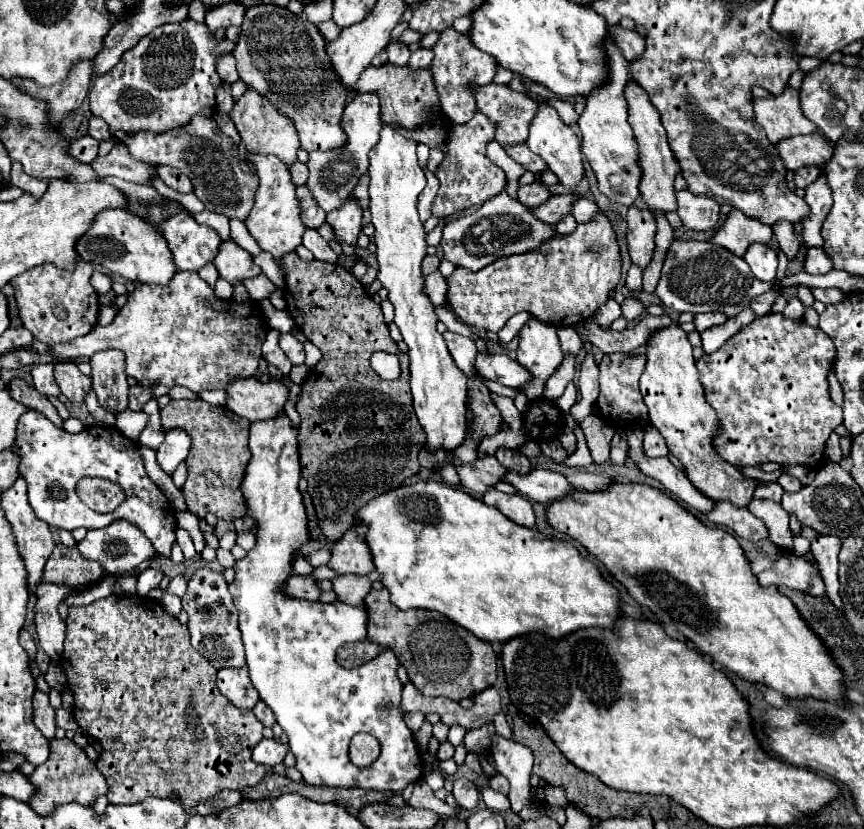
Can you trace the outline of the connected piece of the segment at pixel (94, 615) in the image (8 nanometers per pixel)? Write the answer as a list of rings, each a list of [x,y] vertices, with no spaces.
[[[111,593],[109,597],[93,601],[87,607],[69,607],[65,651],[63,651],[61,661],[63,661],[67,681],[69,681],[69,689],[71,689],[73,699],[75,699],[75,705],[73,705],[75,721],[89,737],[99,741],[101,747],[103,747],[101,759],[97,761],[97,769],[107,779],[107,785],[109,785],[107,799],[109,799],[109,803],[125,803],[125,805],[129,805],[129,803],[141,803],[147,797],[177,797],[187,809],[195,809],[199,801],[205,801],[205,799],[217,795],[223,789],[241,791],[245,787],[257,785],[265,777],[267,769],[261,767],[259,763],[253,763],[253,759],[251,759],[253,747],[263,739],[261,721],[249,709],[237,709],[237,707],[233,707],[233,703],[229,703],[229,699],[225,699],[221,695],[221,691],[215,685],[217,669],[209,661],[205,661],[201,657],[201,653],[197,653],[191,647],[187,627],[181,625],[177,617],[171,617],[161,607],[161,603],[155,603],[149,597],[141,599],[141,595],[129,595],[127,597],[127,595]]]

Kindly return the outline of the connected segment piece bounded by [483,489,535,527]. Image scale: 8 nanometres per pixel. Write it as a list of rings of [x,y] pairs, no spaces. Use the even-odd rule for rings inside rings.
[[[487,489],[485,495],[483,495],[483,501],[487,505],[497,507],[505,517],[515,521],[517,525],[523,525],[523,527],[533,527],[535,525],[533,507],[521,495],[507,495],[507,493],[501,493],[497,489]]]

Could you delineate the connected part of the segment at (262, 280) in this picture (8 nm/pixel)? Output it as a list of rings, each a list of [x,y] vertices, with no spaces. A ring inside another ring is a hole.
[[[259,275],[259,277],[245,279],[245,281],[243,281],[243,285],[247,287],[247,293],[249,293],[249,297],[251,297],[251,299],[255,299],[255,301],[261,301],[261,299],[269,297],[269,295],[275,291],[273,283],[271,283],[271,281],[269,281],[265,275]]]

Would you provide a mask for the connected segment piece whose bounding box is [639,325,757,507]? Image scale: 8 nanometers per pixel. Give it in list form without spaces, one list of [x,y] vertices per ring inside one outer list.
[[[679,325],[659,329],[647,339],[647,367],[639,379],[639,387],[645,405],[649,407],[649,421],[665,437],[669,453],[683,463],[685,475],[695,489],[715,503],[731,501],[735,507],[747,507],[753,499],[757,483],[743,477],[737,467],[725,463],[713,451],[711,439],[717,431],[717,415],[703,397],[703,387],[691,349],[693,347],[687,333]]]

